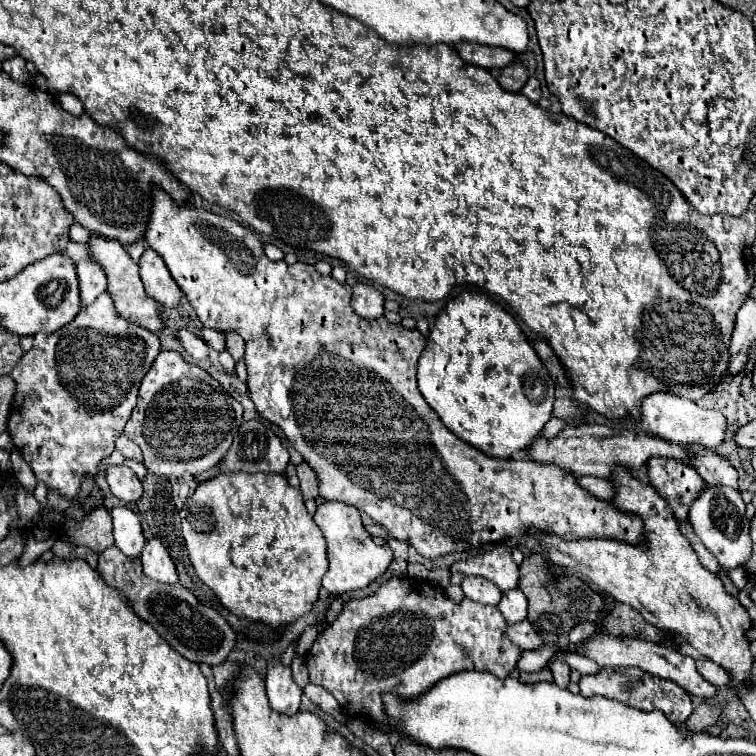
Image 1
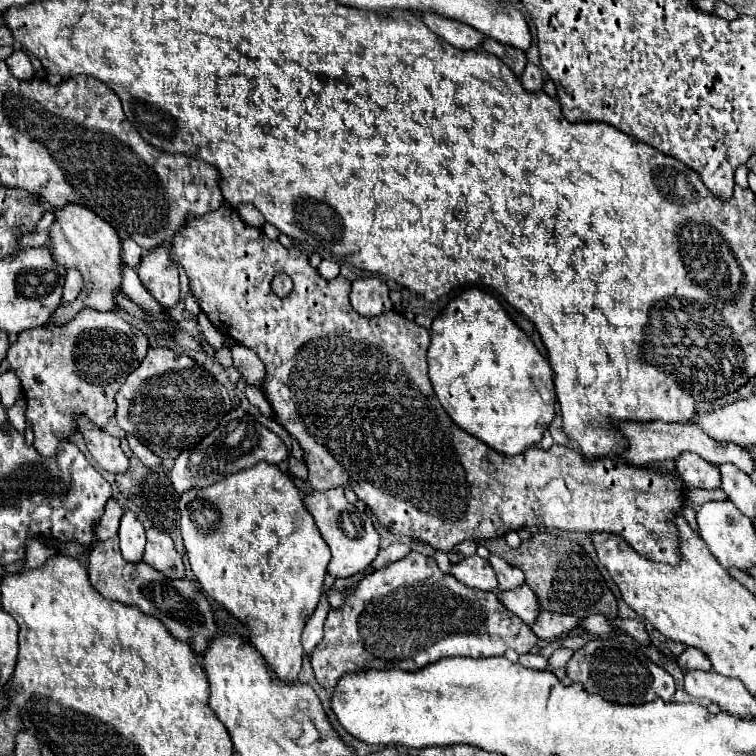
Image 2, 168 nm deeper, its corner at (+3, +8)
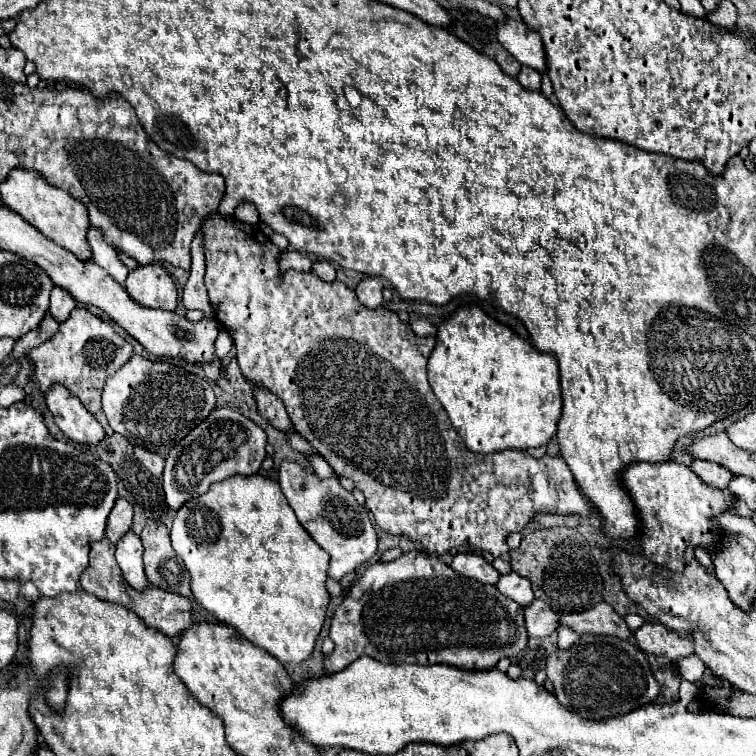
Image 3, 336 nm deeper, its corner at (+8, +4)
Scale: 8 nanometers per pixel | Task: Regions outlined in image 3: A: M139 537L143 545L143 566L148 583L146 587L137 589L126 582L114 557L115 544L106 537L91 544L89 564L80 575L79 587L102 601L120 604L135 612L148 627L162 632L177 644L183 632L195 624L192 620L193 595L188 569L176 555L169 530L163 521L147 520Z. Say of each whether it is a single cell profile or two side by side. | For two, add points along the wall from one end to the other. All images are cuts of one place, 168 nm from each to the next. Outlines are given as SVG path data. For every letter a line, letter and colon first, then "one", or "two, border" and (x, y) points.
A: two, border (148, 584), (157, 585), (191, 599)

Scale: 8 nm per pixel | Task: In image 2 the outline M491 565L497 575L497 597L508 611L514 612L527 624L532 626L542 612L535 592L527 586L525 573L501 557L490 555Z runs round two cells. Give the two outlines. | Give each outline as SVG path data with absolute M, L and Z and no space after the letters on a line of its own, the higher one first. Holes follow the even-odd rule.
M490 555L491 565L497 575L498 589L497 592L506 592L506 590L514 590L526 583L525 573L516 566L510 564L501 557Z
M527 583L514 588L514 590L497 592L497 597L508 611L517 614L529 627L534 624L534 621L537 621L539 614L542 612L535 592L527 586Z

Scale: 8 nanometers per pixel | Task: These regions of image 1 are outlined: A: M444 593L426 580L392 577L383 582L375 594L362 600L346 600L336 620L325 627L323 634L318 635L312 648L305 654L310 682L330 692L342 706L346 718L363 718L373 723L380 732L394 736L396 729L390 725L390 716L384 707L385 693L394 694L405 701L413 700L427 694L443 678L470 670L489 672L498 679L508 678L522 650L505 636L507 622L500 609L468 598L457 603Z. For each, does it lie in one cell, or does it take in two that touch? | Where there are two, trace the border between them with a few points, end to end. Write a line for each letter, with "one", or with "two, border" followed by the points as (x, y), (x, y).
A: one

